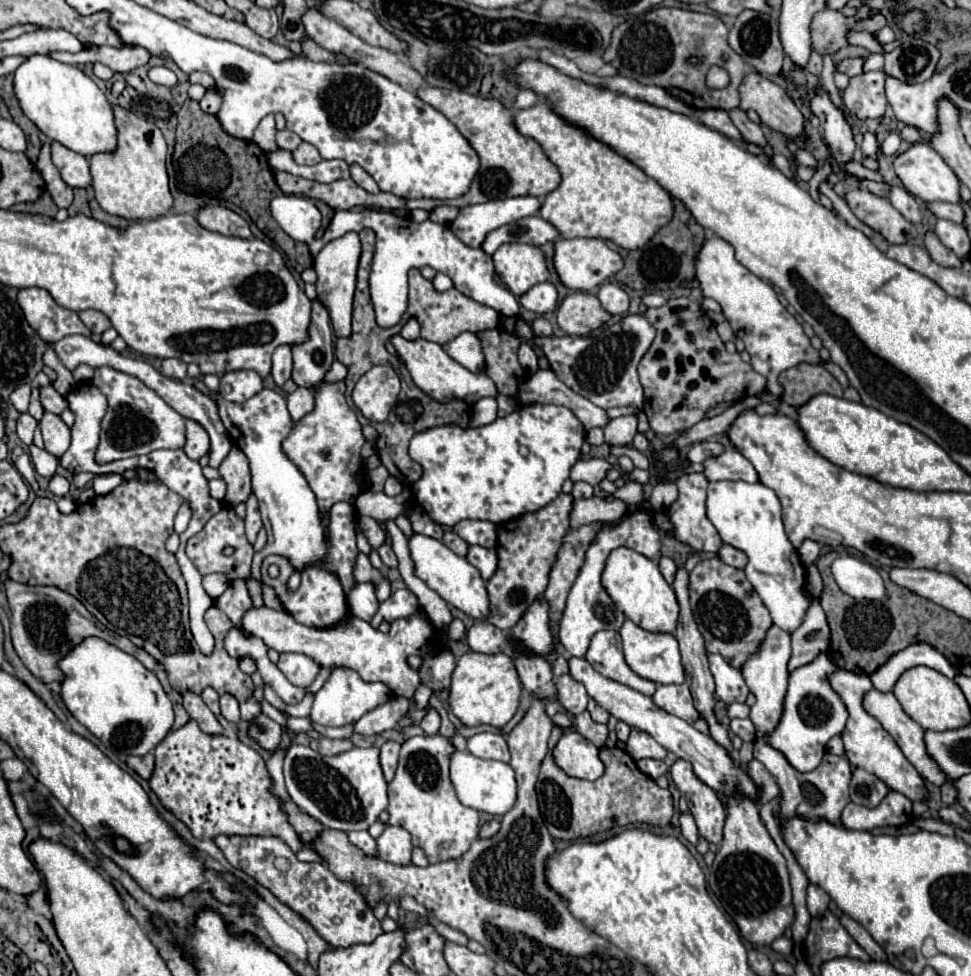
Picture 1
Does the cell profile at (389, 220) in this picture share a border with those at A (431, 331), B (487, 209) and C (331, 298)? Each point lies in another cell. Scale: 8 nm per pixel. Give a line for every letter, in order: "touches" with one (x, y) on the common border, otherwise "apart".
A: touches (477, 301)
B: touches (461, 239)
C: touches (333, 240)

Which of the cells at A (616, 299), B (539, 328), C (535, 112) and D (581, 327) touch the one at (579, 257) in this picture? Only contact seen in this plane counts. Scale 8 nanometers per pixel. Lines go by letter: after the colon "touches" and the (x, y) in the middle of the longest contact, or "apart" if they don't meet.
A: touches (602, 283)
B: apart
C: touches (585, 237)
D: touches (582, 290)

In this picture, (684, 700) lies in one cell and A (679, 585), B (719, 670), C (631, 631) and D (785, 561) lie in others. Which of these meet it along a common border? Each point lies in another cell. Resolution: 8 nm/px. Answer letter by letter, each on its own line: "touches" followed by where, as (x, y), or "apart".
A: touches (692, 700)
B: apart
C: touches (670, 683)
D: apart

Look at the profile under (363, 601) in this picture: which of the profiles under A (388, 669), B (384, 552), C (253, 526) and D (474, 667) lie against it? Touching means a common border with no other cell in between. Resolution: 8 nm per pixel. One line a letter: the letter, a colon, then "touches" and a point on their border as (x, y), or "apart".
A: touches (359, 617)
B: apart
C: apart
D: apart

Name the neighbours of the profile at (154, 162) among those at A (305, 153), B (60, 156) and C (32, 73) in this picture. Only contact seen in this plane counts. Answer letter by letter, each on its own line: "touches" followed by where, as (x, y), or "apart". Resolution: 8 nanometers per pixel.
A: apart
B: touches (89, 171)
C: touches (116, 136)

